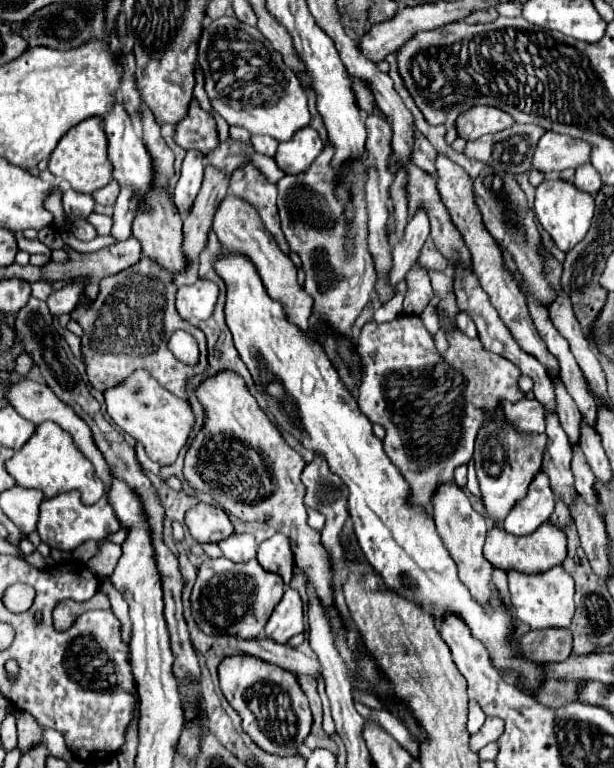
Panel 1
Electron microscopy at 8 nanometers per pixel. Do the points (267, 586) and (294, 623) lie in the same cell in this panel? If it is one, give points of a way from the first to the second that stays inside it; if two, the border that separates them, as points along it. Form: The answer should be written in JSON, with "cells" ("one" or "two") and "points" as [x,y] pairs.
{"cells":"two","points":[[264,633],[276,605],[285,593],[286,587]]}

